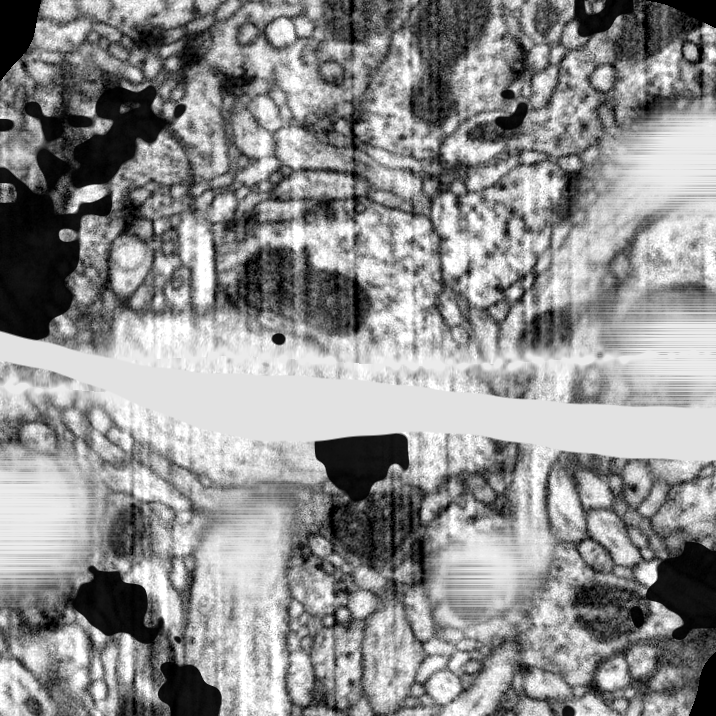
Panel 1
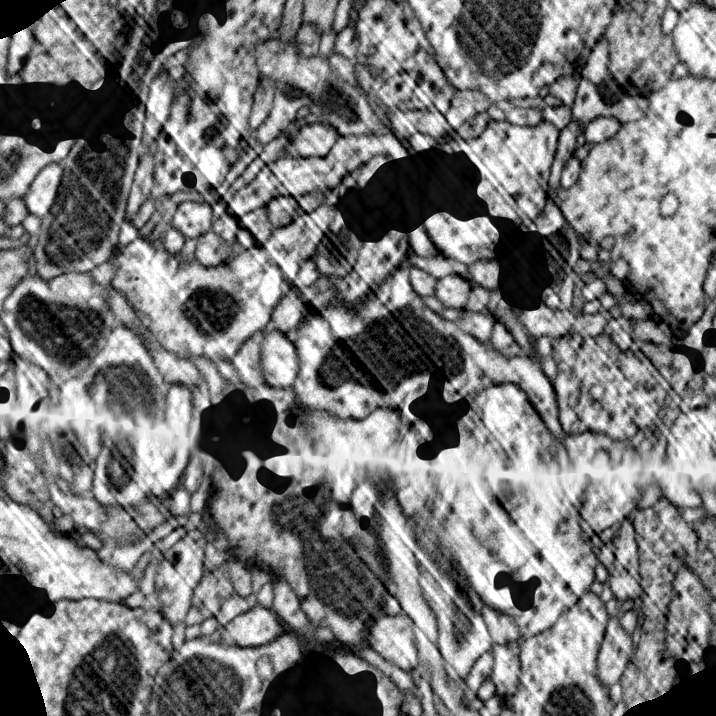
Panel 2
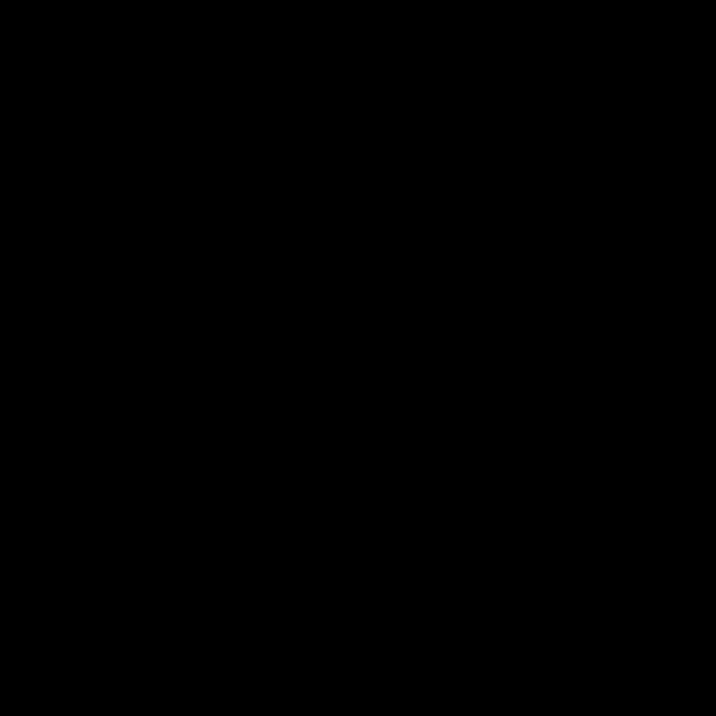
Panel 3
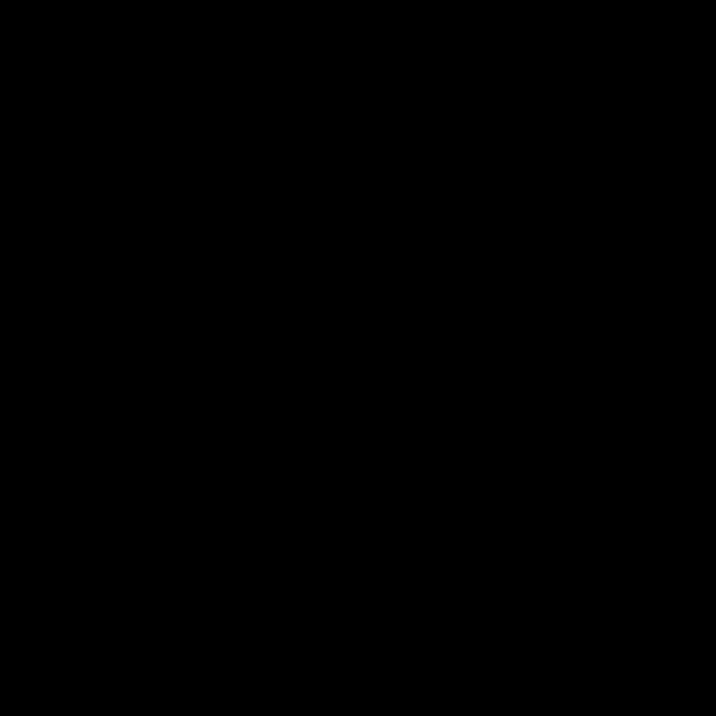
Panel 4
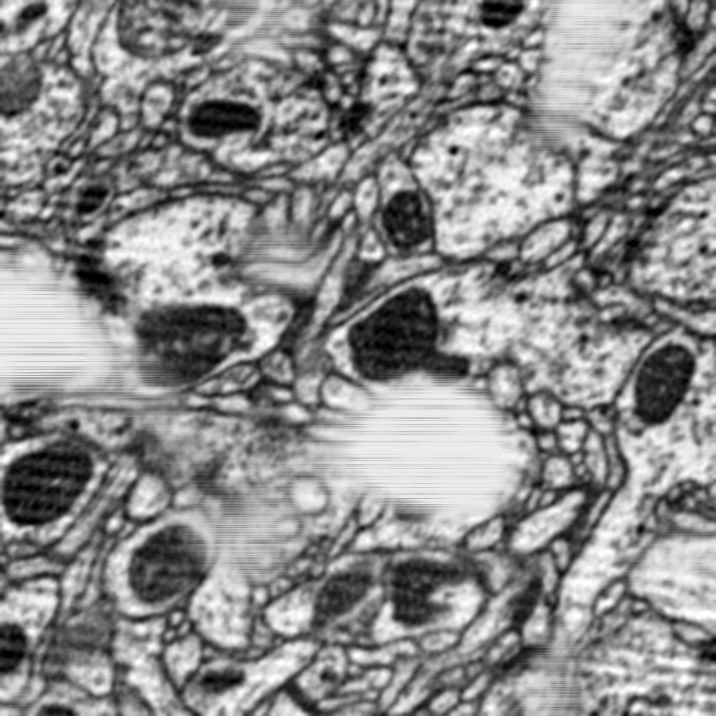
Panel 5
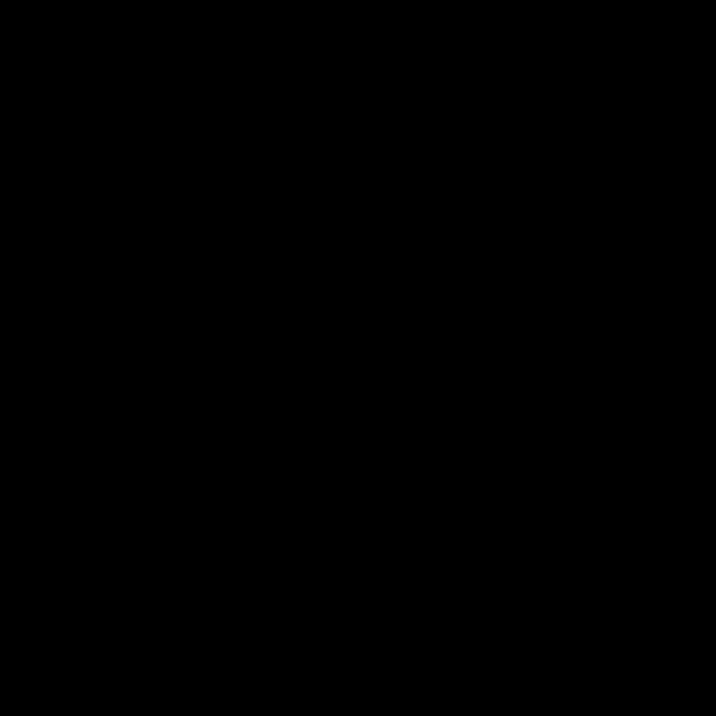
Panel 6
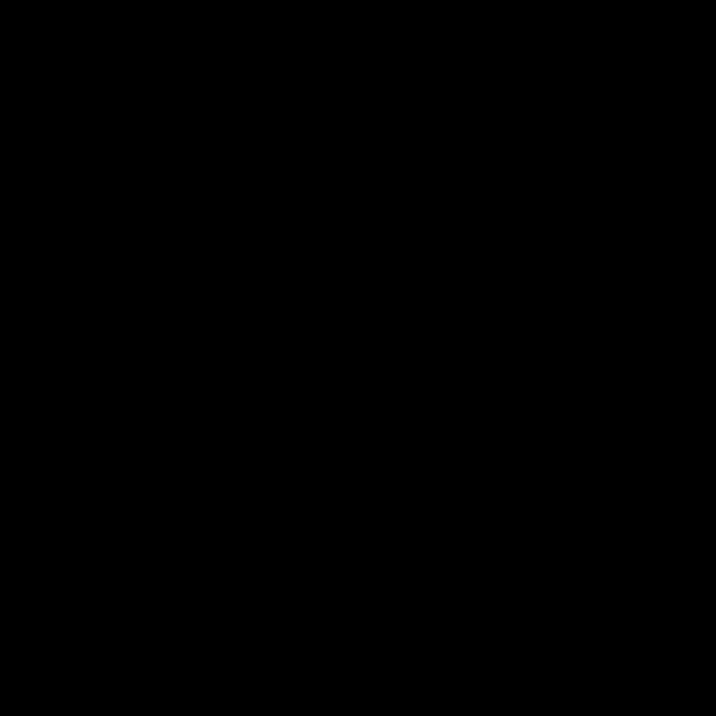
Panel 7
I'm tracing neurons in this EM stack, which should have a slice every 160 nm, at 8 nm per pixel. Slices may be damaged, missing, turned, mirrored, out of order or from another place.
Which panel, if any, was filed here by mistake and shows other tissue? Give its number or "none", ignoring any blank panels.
1

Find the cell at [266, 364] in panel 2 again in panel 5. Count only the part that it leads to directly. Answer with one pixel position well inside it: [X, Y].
[337, 393]

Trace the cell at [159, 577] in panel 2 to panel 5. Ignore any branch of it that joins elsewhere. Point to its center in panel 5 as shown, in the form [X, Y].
[182, 657]

